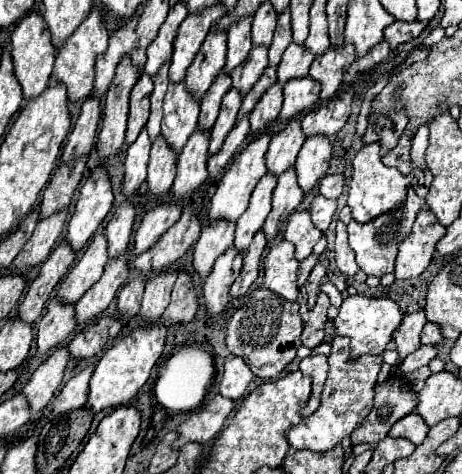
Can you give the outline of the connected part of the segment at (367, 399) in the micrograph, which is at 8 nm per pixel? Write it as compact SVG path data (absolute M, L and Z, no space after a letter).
M350 337L332 339L332 353L328 355L328 381L322 393L320 409L306 417L300 425L292 427L288 433L288 443L294 449L310 449L310 451L328 451L342 443L342 439L350 437L352 431L368 417L374 407L374 387L380 367L384 363L382 355L362 355L352 359L350 355Z

